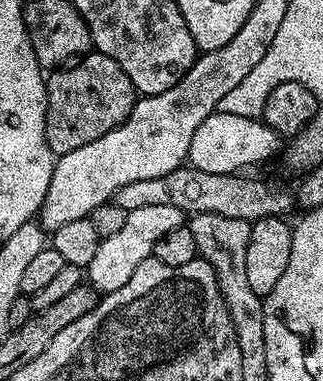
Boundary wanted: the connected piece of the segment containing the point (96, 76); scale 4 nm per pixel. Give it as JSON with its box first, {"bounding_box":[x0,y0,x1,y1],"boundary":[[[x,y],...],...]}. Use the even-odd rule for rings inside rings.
{"bounding_box":[45,50,137,157],"boundary":[[[98,50],[86,53],[70,66],[60,67],[52,76],[50,73],[46,82],[45,138],[49,150],[56,157],[69,154],[69,150],[77,150],[77,146],[85,146],[122,124],[137,99],[133,82],[129,82],[125,70]]]}

